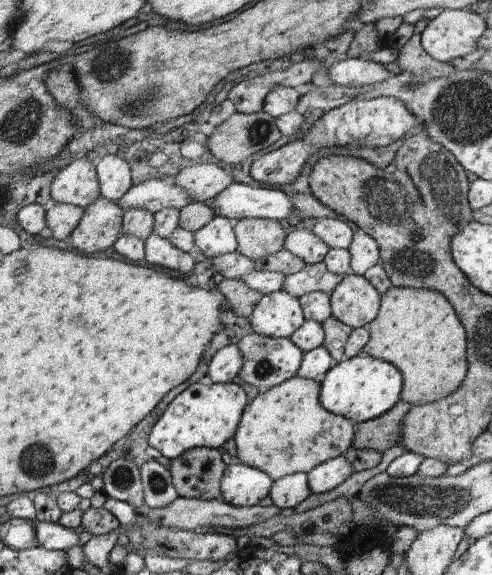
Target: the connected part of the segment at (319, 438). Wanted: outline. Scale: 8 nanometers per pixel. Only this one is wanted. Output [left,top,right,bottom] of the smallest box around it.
[233,376,354,481]

